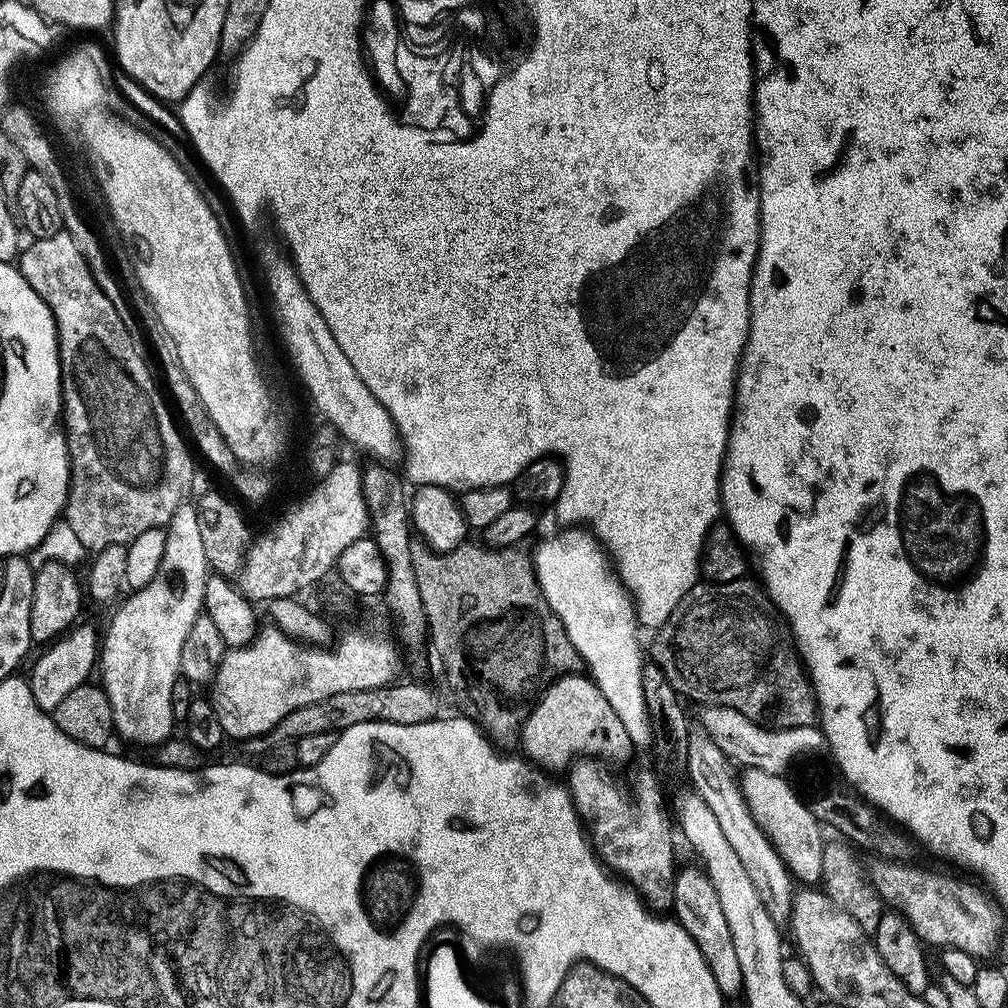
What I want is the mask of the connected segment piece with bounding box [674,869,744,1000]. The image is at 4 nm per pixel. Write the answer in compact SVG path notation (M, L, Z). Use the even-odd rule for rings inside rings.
M683 869L677 875L675 900L675 917L691 934L695 944L702 951L702 956L706 958L707 965L710 966L710 972L714 974L720 992L730 1000L736 995L739 997L744 991L742 969L740 969L740 961L736 946L734 946L730 924L728 924L728 919L722 909L716 888L703 871L684 871Z

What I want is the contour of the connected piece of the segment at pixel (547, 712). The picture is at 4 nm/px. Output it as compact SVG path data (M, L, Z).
M568 675L572 676L564 676L543 689L530 718L523 725L523 755L533 764L545 766L544 764L567 765L577 758L599 756L605 761L613 762L612 760L624 760L633 754L634 747L625 726L597 685L585 675Z

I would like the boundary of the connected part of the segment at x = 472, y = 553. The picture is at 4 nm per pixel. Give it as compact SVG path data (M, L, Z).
M465 542L453 552L437 552L429 548L427 543L413 543L414 574L417 575L418 590L421 591L429 625L434 626L441 618L450 618L461 612L462 619L469 626L500 622L505 619L503 616L508 616L531 602L536 584L529 557L527 560L526 557L519 556L519 551L516 550L487 547Z

